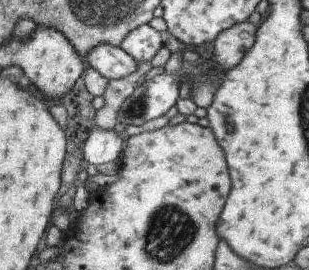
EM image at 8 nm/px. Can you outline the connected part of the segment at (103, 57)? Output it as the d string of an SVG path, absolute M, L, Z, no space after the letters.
M100 44L87 55L87 64L104 78L124 78L136 70L137 62L119 46Z

